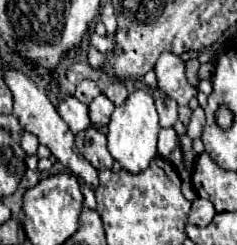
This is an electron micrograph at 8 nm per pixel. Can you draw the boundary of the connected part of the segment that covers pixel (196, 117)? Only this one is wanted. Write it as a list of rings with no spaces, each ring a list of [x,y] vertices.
[[[197,107],[197,109],[193,111],[191,121],[189,121],[187,135],[189,135],[191,139],[197,139],[197,137],[201,135],[201,131],[203,131],[203,125],[205,125],[205,113],[203,113],[203,109],[201,109],[201,107]]]

